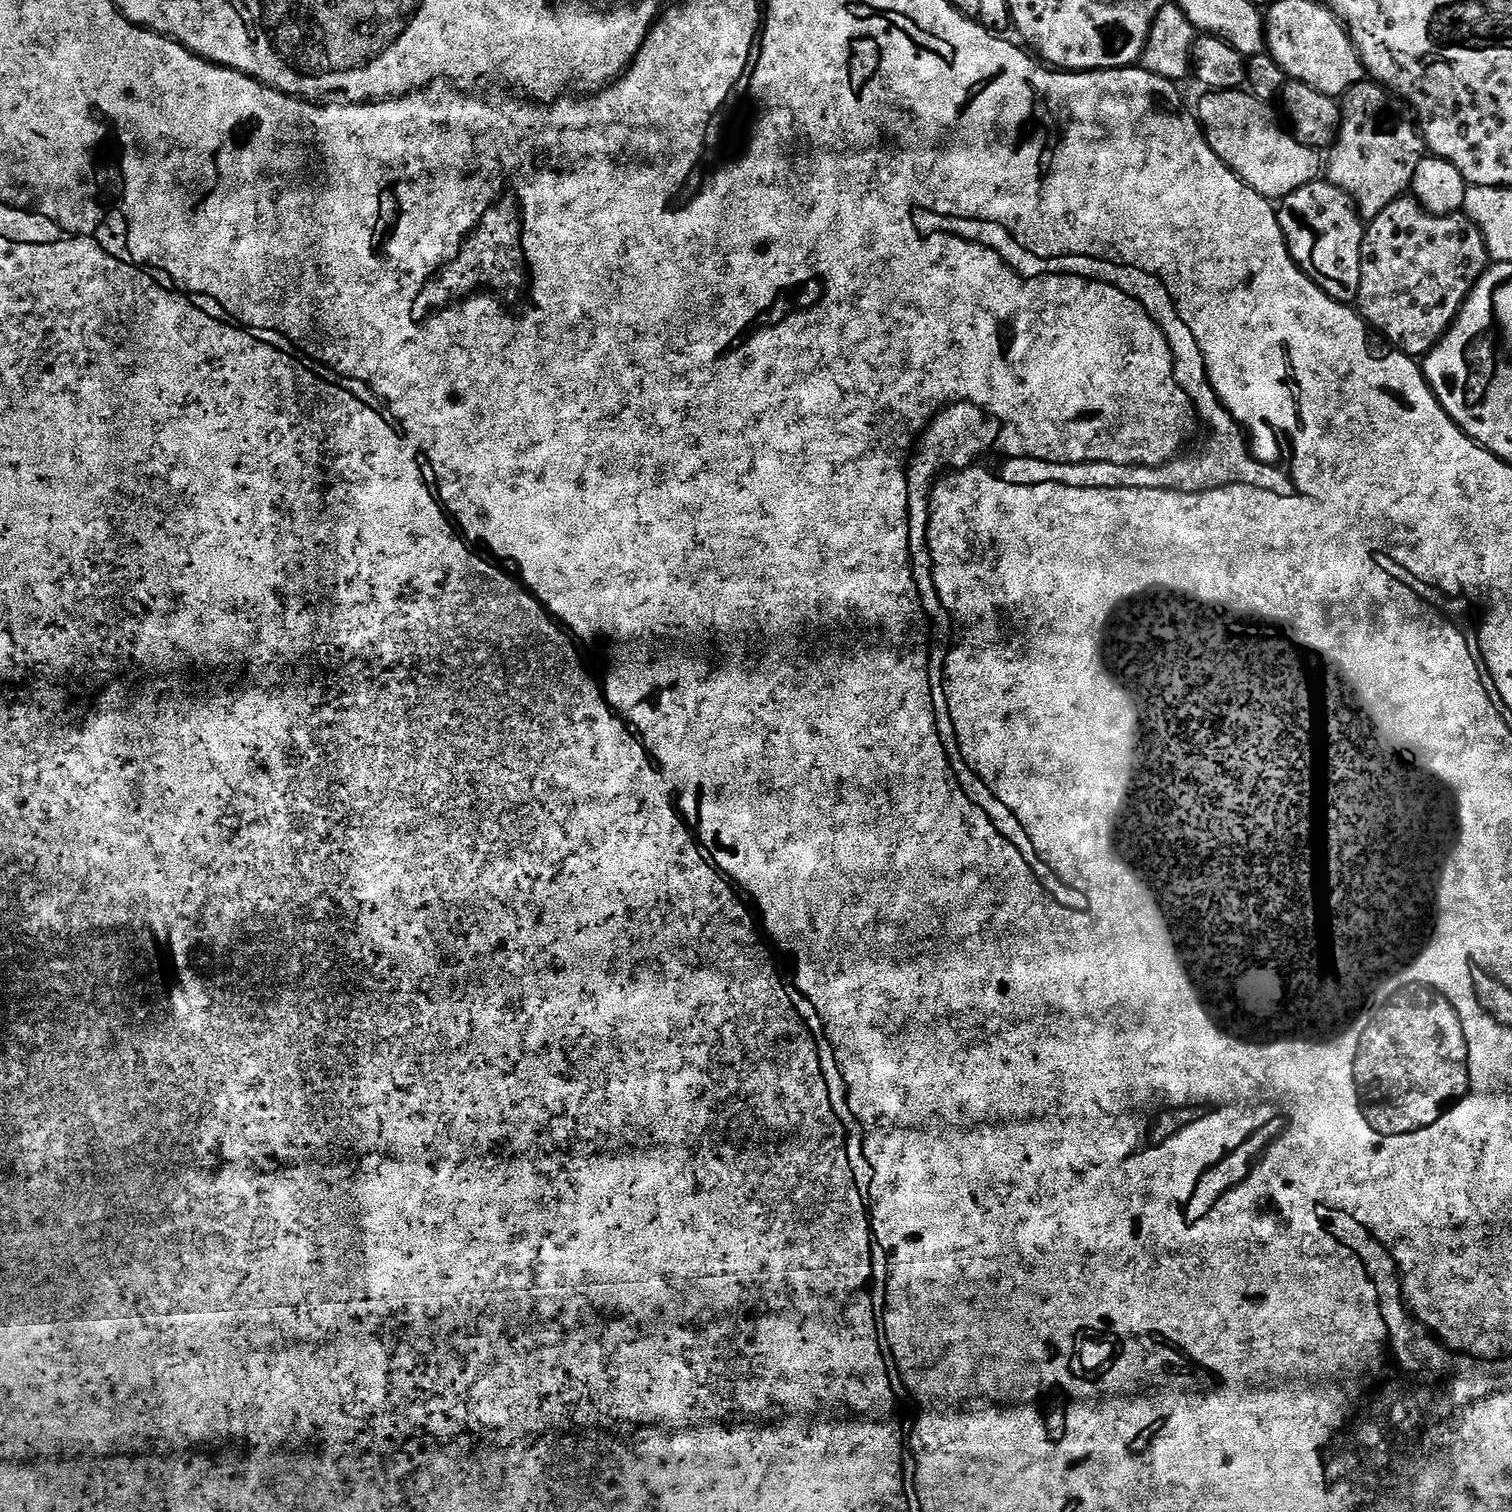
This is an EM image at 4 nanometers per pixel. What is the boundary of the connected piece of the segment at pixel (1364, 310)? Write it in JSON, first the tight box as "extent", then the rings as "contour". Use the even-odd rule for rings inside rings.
{"extent":[1358,194,1489,358],"contour":[[[1405,194],[1390,202],[1365,227],[1358,311],[1392,343],[1389,345],[1393,349],[1423,358],[1456,319],[1464,299],[1489,263],[1484,235],[1467,215],[1436,215]]]}

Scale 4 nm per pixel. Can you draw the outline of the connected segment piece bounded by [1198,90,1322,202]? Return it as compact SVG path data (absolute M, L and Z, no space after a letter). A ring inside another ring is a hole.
M1208 90L1203 94L1198 119L1204 136L1220 161L1259 196L1279 202L1321 175L1321 153L1297 140L1287 127L1281 124L1280 128L1265 101L1247 90Z

